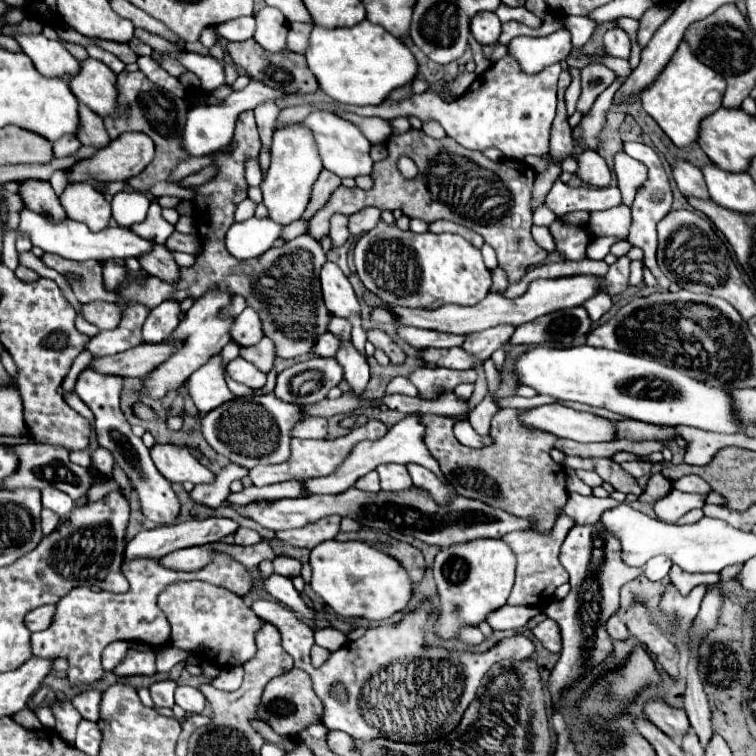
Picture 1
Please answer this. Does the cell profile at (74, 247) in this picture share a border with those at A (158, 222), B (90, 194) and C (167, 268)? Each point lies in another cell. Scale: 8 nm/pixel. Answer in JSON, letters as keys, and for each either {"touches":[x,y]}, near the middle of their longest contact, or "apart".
{"A":{"touches":[140,236]},"B":{"touches":[86,225]},"C":{"touches":[146,253]}}

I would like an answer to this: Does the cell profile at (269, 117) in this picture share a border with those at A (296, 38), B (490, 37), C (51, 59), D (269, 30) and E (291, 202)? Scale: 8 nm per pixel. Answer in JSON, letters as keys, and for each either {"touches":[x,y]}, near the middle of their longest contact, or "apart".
{"A":"apart","B":"apart","C":"apart","D":"apart","E":{"touches":[272,138]}}

